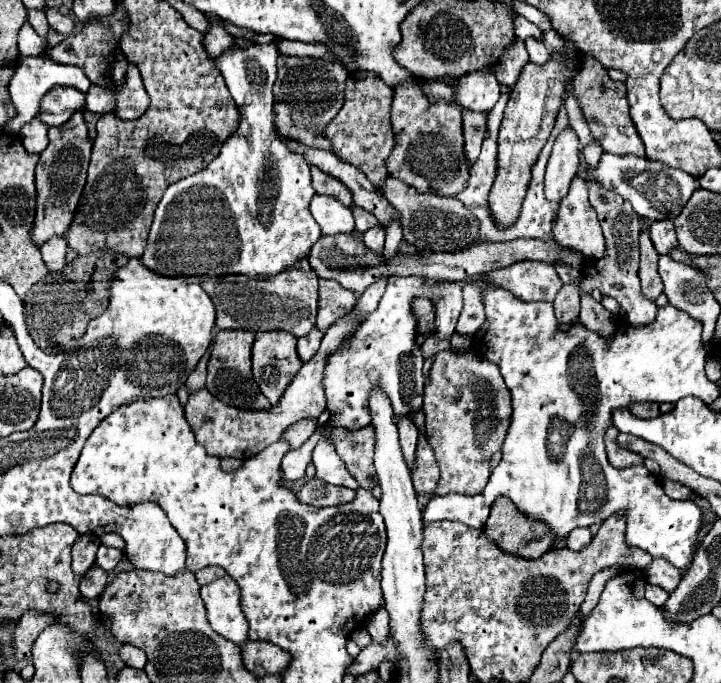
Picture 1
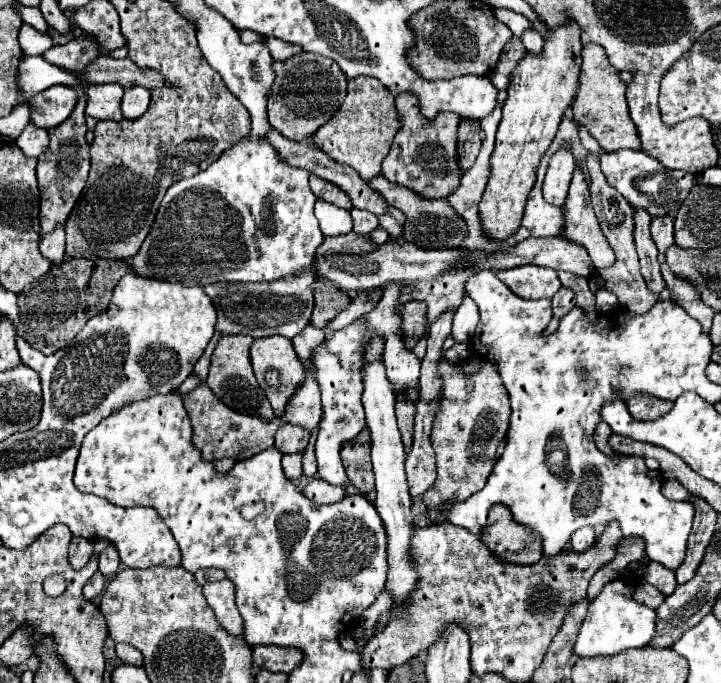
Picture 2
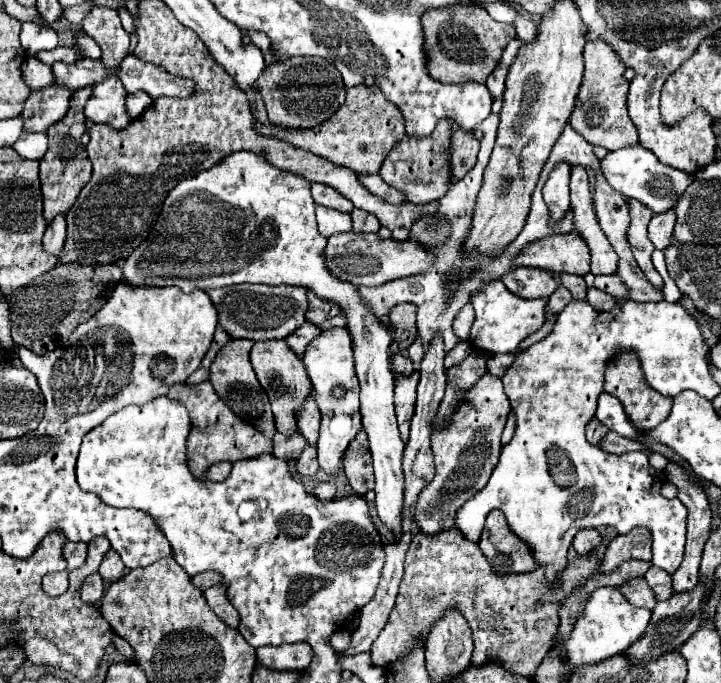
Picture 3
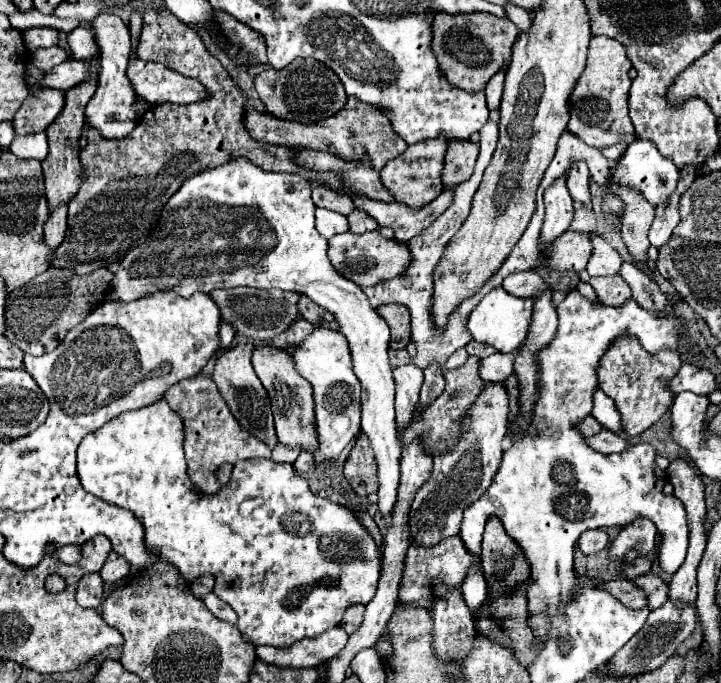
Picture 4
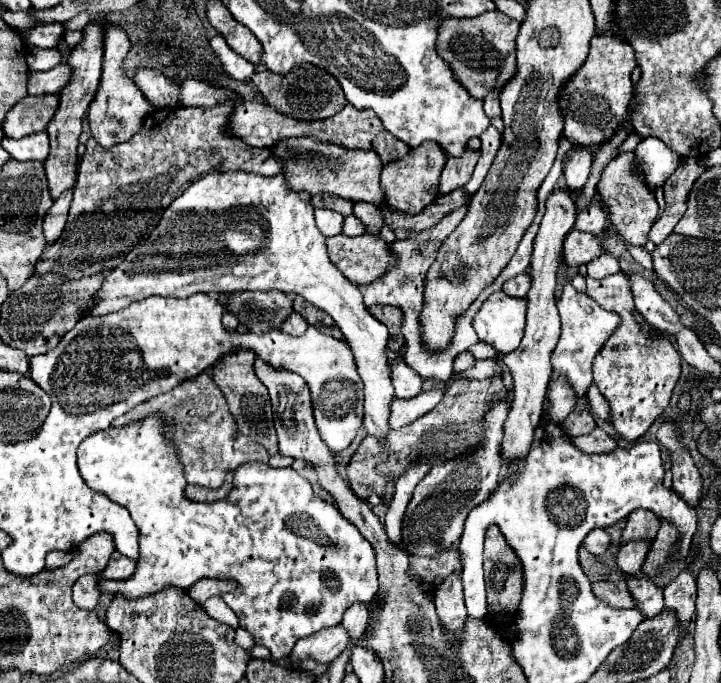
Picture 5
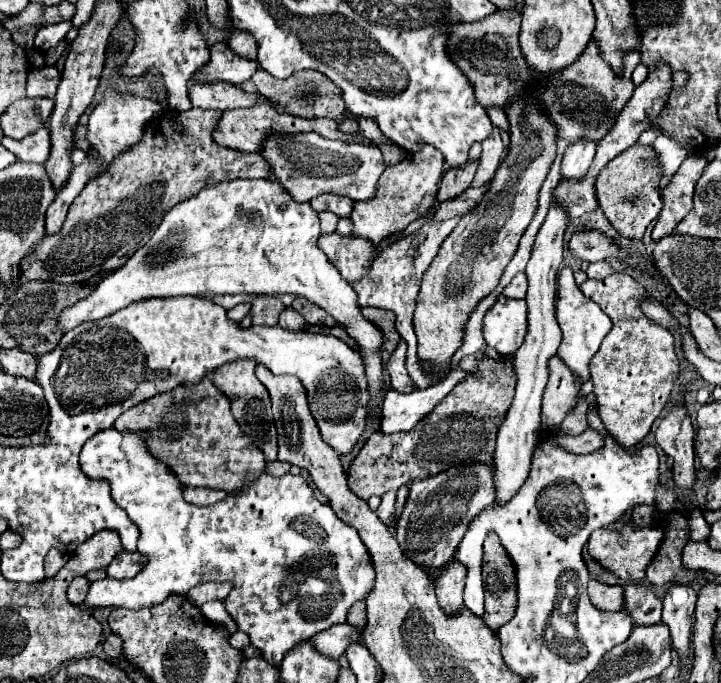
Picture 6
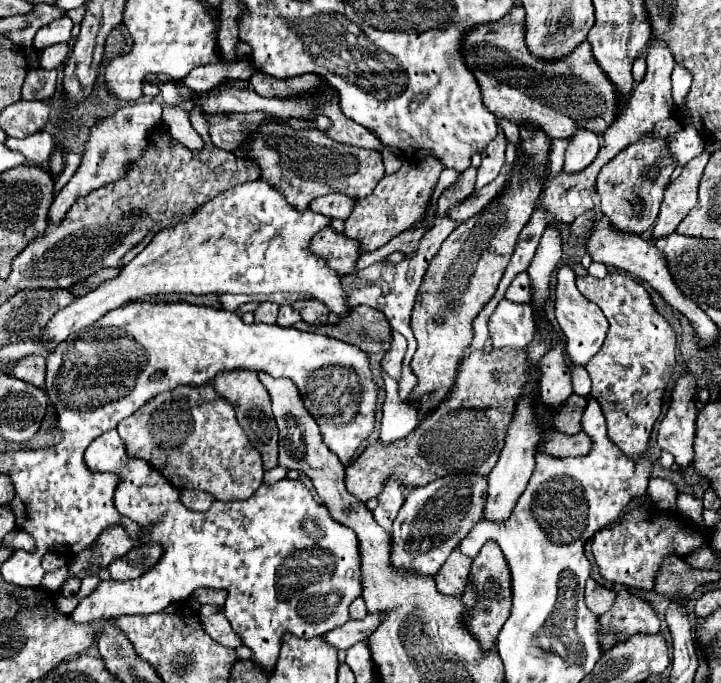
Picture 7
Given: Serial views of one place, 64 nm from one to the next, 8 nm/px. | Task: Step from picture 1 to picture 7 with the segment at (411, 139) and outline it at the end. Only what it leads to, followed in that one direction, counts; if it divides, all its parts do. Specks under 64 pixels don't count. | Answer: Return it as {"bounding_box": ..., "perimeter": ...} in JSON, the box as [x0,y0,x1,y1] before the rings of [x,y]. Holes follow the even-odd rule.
{"bounding_box":[344,156,444,252],"perimeter":[[[426,156],[416,164],[404,164],[398,172],[384,176],[370,196],[356,200],[354,212],[346,220],[344,234],[358,240],[362,252],[370,252],[380,248],[400,232],[408,230],[424,216],[428,200],[432,200],[432,192],[438,184],[438,176],[442,170],[444,166],[440,164],[440,160],[436,160],[436,156]]]}

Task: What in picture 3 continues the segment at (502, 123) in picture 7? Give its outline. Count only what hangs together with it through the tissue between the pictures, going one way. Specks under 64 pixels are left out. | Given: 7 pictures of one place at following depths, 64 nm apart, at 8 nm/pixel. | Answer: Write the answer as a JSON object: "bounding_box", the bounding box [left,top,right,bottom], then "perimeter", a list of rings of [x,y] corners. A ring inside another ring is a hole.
{"bounding_box":[486,38,520,98],"perimeter":[[[514,38],[514,40],[510,40],[508,42],[508,46],[506,46],[506,50],[504,50],[504,54],[502,54],[502,60],[498,62],[498,66],[496,66],[496,70],[488,76],[488,80],[486,80],[486,86],[488,86],[488,90],[492,92],[492,96],[496,98],[496,96],[502,96],[502,92],[504,92],[504,80],[506,80],[506,74],[508,74],[508,68],[512,66],[512,60],[516,58],[516,52],[520,50],[520,40],[518,38]]]}

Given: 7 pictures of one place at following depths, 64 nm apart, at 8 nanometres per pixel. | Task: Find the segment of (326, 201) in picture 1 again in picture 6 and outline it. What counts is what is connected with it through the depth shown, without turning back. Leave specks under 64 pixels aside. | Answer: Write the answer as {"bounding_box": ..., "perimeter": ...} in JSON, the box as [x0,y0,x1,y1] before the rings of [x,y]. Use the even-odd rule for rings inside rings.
{"bounding_box":[318,212,340,234],"perimeter":[[[320,212],[318,218],[320,218],[320,230],[322,230],[322,234],[336,232],[336,226],[338,226],[340,218],[334,212]]]}

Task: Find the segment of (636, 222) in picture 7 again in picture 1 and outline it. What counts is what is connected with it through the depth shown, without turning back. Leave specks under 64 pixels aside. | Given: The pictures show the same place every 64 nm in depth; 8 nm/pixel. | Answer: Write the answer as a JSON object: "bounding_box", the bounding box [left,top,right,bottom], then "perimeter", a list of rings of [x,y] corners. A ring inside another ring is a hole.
{"bounding_box":[640,230,662,300],"perimeter":[[[642,230],[640,236],[640,284],[642,296],[648,300],[656,300],[662,294],[662,280],[658,274],[658,252],[648,236],[648,230]]]}

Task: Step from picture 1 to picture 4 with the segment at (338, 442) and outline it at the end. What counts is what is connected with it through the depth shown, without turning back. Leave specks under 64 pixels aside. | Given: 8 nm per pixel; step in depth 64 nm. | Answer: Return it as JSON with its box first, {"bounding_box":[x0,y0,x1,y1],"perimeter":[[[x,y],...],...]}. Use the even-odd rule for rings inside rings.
{"bounding_box":[344,436,378,496],"perimeter":[[[358,436],[348,460],[344,462],[344,476],[358,496],[368,496],[370,492],[378,490],[376,460],[368,436]]]}

